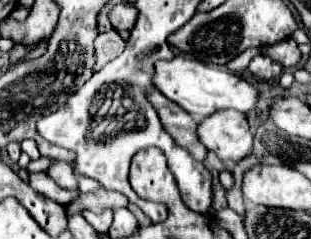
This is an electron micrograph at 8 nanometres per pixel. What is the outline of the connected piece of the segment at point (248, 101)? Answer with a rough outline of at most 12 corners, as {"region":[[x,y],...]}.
{"region":[[176,55],[152,84],[196,120],[218,108],[244,114],[256,90],[232,72]]}

